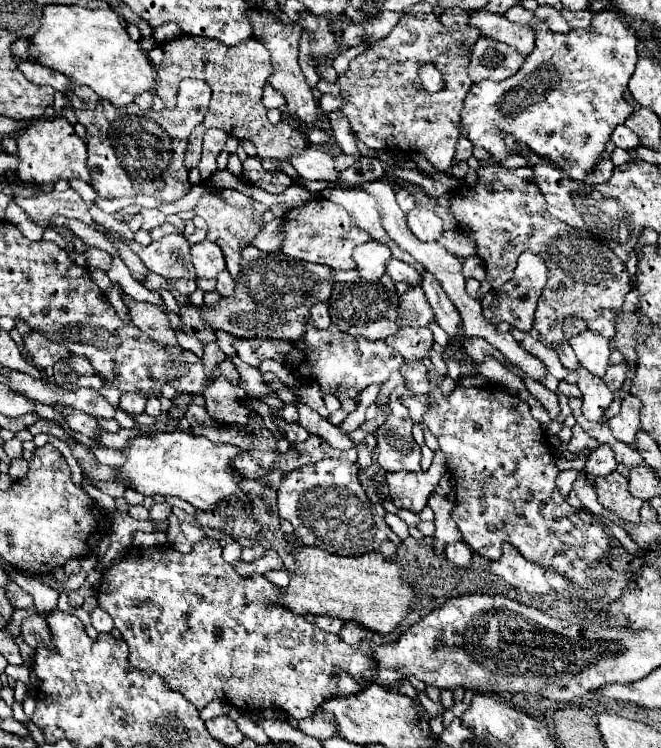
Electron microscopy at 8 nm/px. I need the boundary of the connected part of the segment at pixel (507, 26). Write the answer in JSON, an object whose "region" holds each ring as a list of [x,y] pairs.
{"region":[[[480,11],[472,13],[470,27],[476,27],[482,37],[490,37],[494,41],[502,41],[510,45],[524,57],[534,49],[534,31],[526,25],[508,21],[504,15],[490,15]]]}

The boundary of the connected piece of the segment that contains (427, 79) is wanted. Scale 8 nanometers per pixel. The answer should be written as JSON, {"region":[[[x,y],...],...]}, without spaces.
{"region":[[[424,63],[418,69],[418,77],[420,77],[420,83],[422,83],[424,91],[428,91],[428,93],[436,93],[436,89],[444,89],[444,77],[434,67],[434,63]]]}

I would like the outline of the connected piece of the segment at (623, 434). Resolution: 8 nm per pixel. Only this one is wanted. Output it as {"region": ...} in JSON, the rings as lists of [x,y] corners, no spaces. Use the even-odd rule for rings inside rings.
{"region":[[[630,393],[622,397],[620,413],[608,419],[610,429],[618,441],[634,447],[634,437],[640,431],[640,409],[642,409],[642,401],[638,397]]]}

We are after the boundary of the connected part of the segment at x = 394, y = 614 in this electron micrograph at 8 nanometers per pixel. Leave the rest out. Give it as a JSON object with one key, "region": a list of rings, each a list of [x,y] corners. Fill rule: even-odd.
{"region":[[[298,546],[293,549],[296,571],[288,571],[290,585],[282,589],[280,605],[294,613],[330,613],[344,621],[358,621],[362,627],[376,633],[392,633],[408,615],[412,605],[412,587],[406,585],[400,563],[384,561],[380,553],[360,557],[340,557],[324,549]]]}

